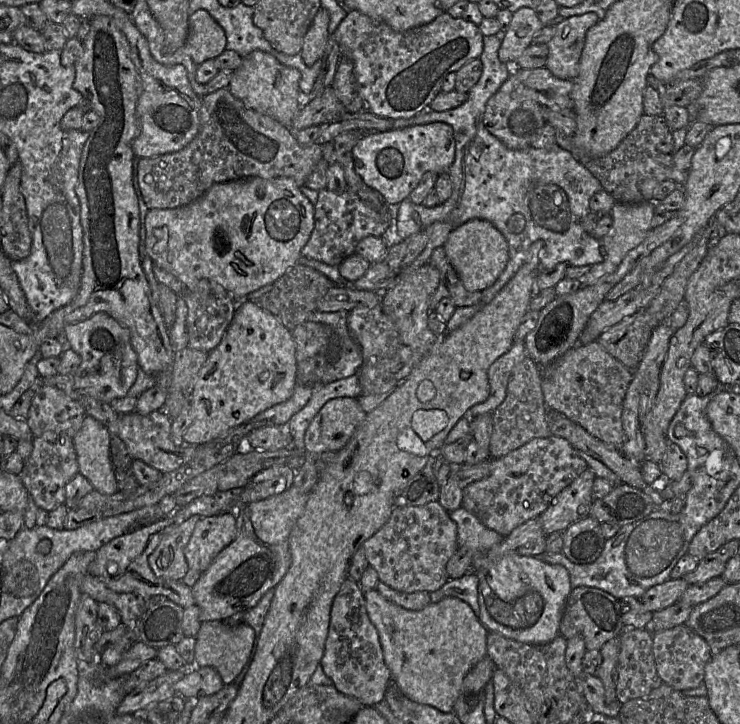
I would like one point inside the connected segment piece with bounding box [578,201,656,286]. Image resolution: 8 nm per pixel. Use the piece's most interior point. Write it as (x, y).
(631, 222)

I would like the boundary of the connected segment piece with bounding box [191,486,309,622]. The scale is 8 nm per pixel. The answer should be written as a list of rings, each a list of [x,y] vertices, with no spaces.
[[[295,486],[279,495],[257,502],[239,505],[230,512],[236,517],[236,538],[226,546],[200,574],[191,587],[195,604],[200,608],[200,621],[222,620],[240,611],[253,608],[261,597],[281,581],[291,564],[289,536],[297,521],[304,512],[309,494],[300,492]]]

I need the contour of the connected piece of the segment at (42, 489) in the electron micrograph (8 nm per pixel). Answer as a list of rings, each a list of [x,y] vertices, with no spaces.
[[[60,433],[54,443],[41,437],[33,437],[32,446],[31,455],[25,461],[19,476],[35,504],[50,512],[64,504],[65,487],[79,473],[73,439],[66,433]]]

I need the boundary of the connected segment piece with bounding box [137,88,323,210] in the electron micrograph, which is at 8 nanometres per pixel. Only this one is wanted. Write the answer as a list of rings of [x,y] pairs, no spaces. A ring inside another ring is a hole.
[[[221,88],[214,92],[208,93],[202,97],[202,106],[199,112],[199,131],[194,137],[194,139],[183,149],[173,152],[167,153],[163,155],[159,155],[151,158],[140,158],[137,165],[137,180],[140,187],[140,191],[143,197],[143,200],[148,207],[151,209],[170,209],[170,208],[178,208],[185,205],[190,204],[191,202],[198,199],[202,196],[212,185],[216,183],[222,183],[232,180],[245,179],[251,177],[260,177],[263,179],[273,179],[278,177],[288,177],[295,181],[297,186],[300,188],[304,186],[305,181],[308,176],[312,173],[313,169],[317,165],[317,163],[323,159],[322,146],[318,143],[314,143],[311,145],[303,146],[299,144],[295,137],[295,133],[291,128],[287,128],[275,119],[271,118],[268,115],[261,114],[254,109],[248,108],[245,104],[238,98],[234,97],[230,92],[229,88]]]

